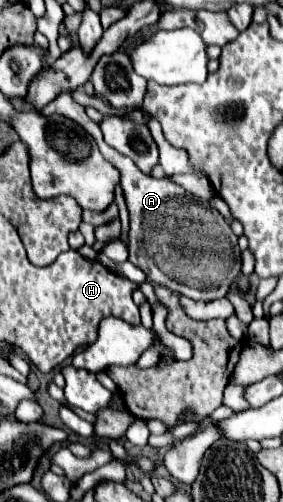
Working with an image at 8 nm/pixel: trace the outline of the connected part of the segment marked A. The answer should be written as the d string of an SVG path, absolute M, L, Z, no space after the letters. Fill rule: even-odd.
M60 93L54 101L50 101L42 115L50 113L58 113L80 123L80 127L96 139L100 153L120 171L120 187L130 217L128 261L140 267L148 275L150 283L168 287L170 291L182 293L194 301L208 303L226 297L228 281L234 281L228 277L228 269L242 263L242 251L238 247L238 235L234 235L230 223L212 207L212 203L188 193L182 185L170 179L144 175L132 159L120 155L104 143L100 125L84 113L84 107L78 105L70 93Z

